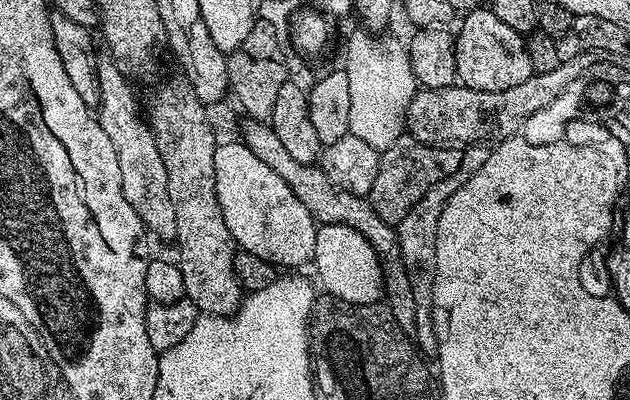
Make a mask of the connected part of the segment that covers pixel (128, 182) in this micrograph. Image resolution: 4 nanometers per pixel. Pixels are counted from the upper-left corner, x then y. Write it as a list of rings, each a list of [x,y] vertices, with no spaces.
[[[108,56],[97,61],[96,79],[100,93],[98,117],[102,132],[110,136],[110,144],[114,144],[114,153],[118,155],[118,172],[122,172],[122,192],[126,200],[130,200],[130,208],[134,208],[145,231],[151,237],[153,234],[168,244],[175,243],[178,220],[174,216],[174,204],[168,191],[166,164],[162,164],[162,152],[158,152],[158,144],[142,113],[141,103],[140,106],[136,103],[136,94],[132,91],[133,83]]]

